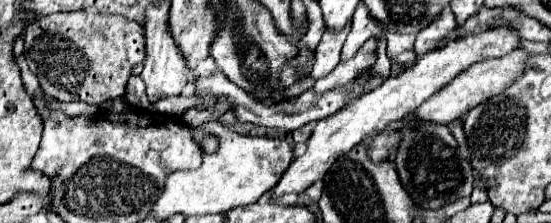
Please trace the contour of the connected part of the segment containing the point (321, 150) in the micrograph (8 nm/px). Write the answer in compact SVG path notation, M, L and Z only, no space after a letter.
M502 26L502 28L490 28L490 32L482 32L478 36L466 36L466 40L450 42L440 50L432 50L424 54L412 68L406 68L406 72L400 72L398 76L390 76L378 90L368 92L366 96L338 110L336 114L322 118L308 140L306 152L294 158L290 168L284 172L282 180L276 184L272 198L280 198L284 194L302 194L308 186L320 180L342 154L350 152L362 140L376 136L386 124L390 124L390 120L398 120L398 116L406 116L406 112L414 112L414 108L418 108L422 100L430 98L438 88L454 80L454 76L470 68L470 64L506 56L518 44L520 44L518 34Z

